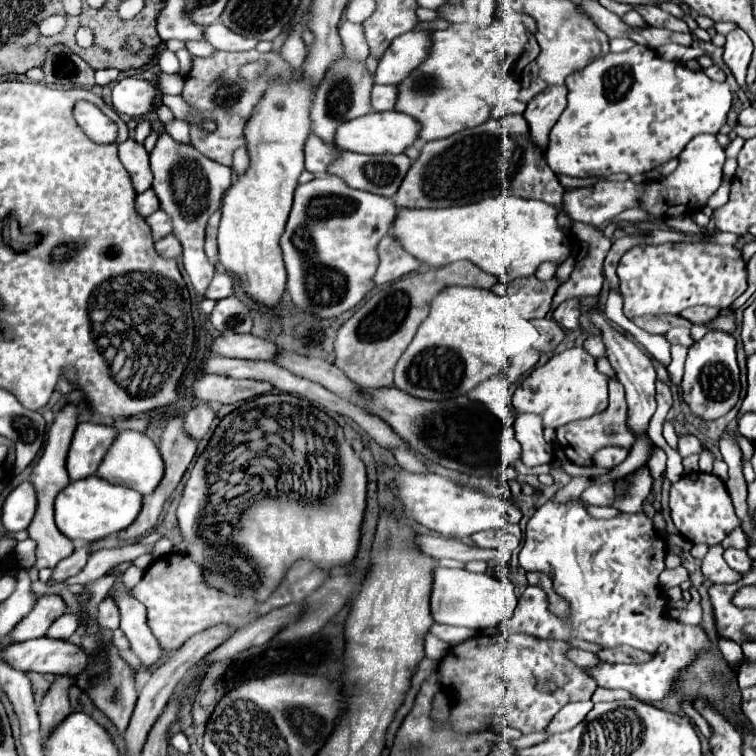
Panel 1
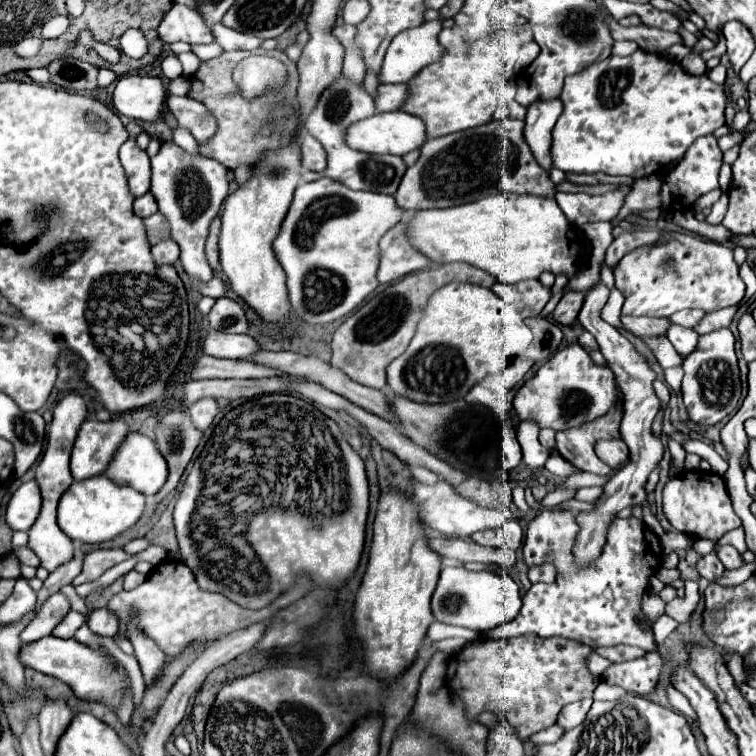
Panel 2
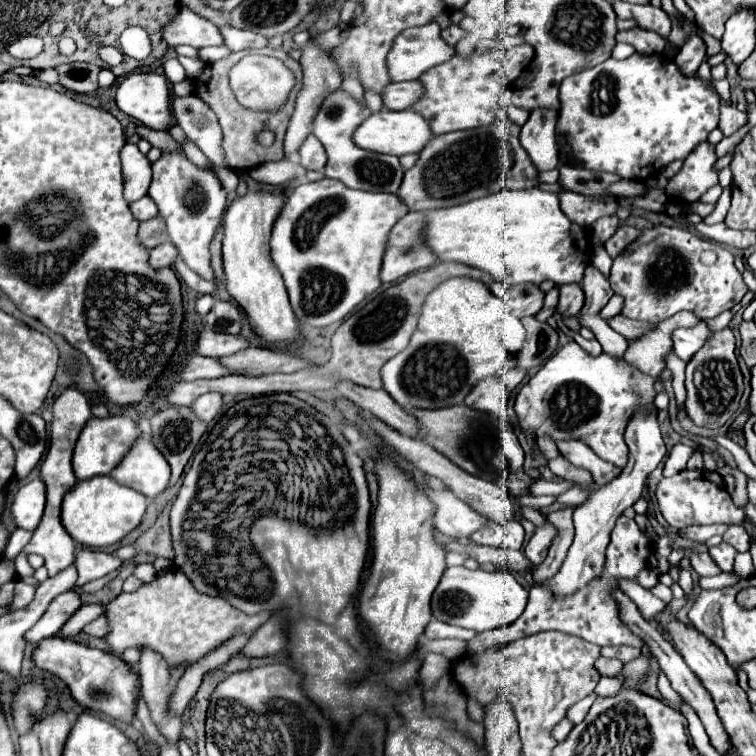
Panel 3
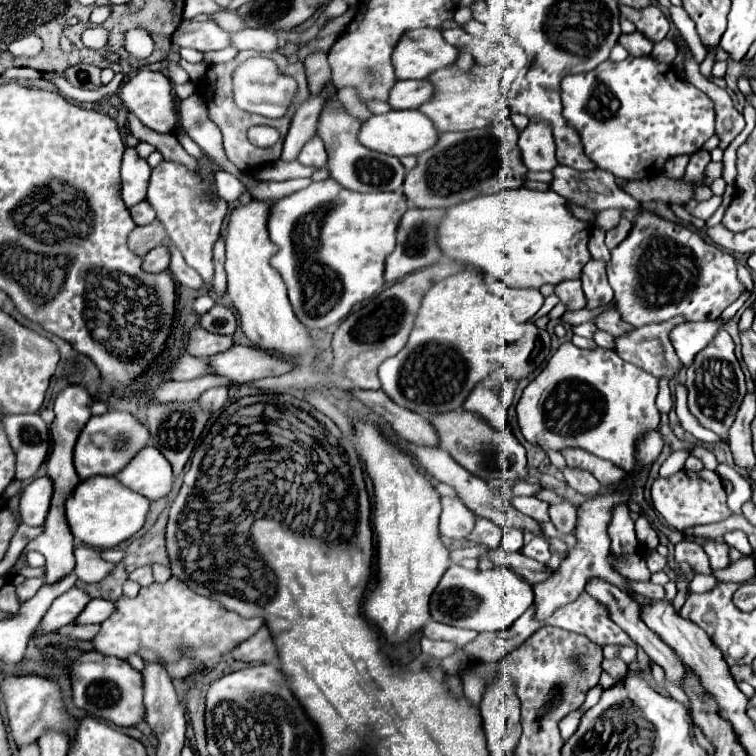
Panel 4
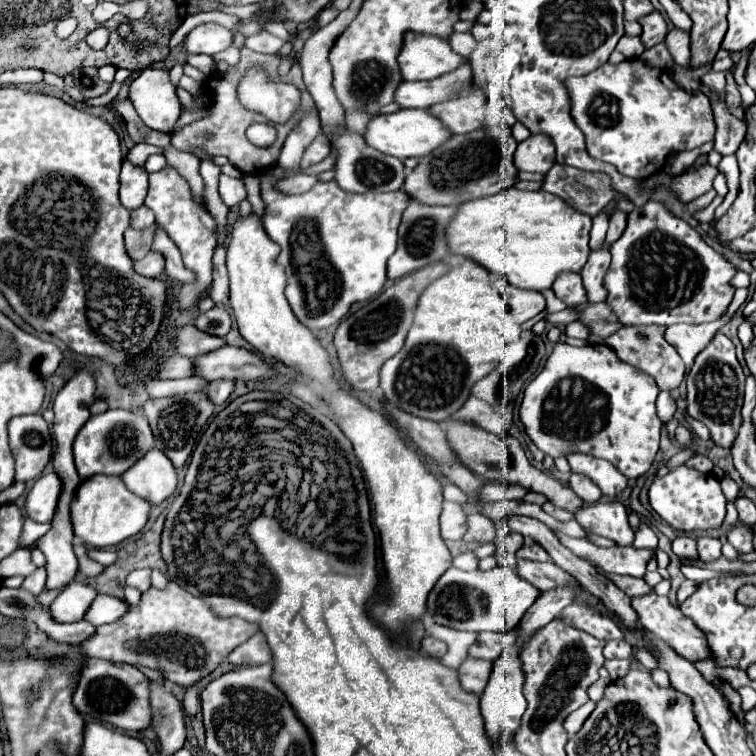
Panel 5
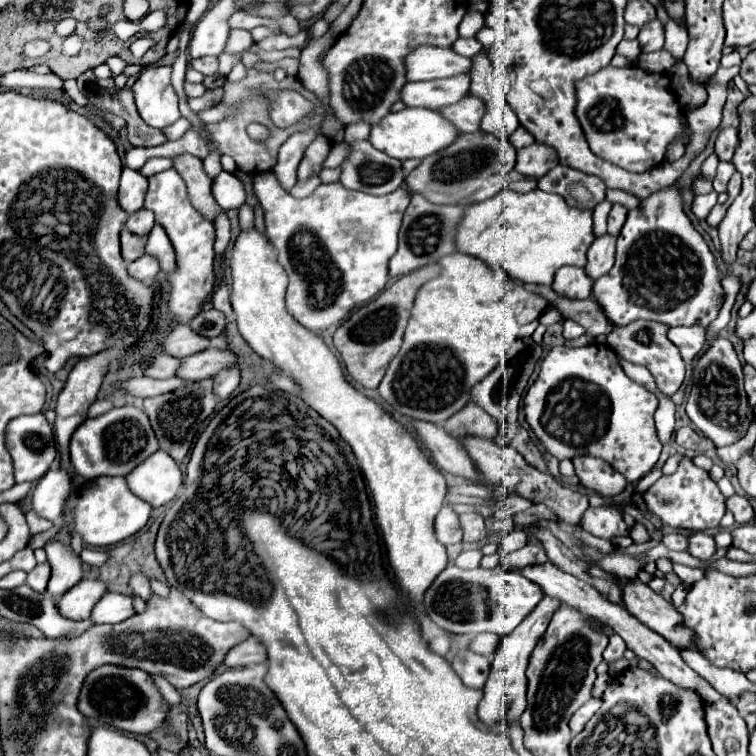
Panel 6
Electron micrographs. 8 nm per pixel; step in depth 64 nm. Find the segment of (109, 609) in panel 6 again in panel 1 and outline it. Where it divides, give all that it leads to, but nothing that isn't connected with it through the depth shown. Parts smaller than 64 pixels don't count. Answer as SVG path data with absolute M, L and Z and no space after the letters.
M64 614L64 616L60 616L52 626L50 626L50 630L48 630L48 638L58 638L58 640L68 640L74 632L76 632L76 628L78 628L78 616L74 616L74 614Z

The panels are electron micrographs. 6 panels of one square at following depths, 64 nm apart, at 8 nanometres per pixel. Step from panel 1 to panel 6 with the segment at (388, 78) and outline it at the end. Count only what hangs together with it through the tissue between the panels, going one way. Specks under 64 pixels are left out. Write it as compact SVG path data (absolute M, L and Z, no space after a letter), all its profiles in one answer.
M422 46L416 48L406 58L406 78L408 80L436 80L450 78L458 74L468 74L472 60L458 56L452 48Z

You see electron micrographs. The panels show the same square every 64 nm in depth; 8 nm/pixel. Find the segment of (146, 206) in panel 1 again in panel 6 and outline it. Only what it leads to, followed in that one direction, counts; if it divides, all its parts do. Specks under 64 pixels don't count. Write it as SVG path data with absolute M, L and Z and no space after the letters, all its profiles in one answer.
M144 208L130 214L126 220L126 228L138 236L146 236L152 230L152 226L154 226L154 214L150 210L144 210Z

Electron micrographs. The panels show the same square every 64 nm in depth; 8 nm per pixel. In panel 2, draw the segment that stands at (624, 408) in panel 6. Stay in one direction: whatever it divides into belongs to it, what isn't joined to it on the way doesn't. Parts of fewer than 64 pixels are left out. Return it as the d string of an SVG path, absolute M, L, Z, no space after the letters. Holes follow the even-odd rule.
M574 342L558 350L542 368L538 368L534 378L524 382L524 386L516 392L514 410L520 420L532 420L540 428L560 432L566 428L578 428L608 414L616 404L620 404L620 400L622 390L612 368L608 364L594 364L588 352ZM618 438L598 440L594 448L596 448L596 456L602 462L606 462L608 466L612 466L612 468L616 468L616 466L620 466L620 464L626 462L626 456L628 456L626 444L622 440L618 440Z

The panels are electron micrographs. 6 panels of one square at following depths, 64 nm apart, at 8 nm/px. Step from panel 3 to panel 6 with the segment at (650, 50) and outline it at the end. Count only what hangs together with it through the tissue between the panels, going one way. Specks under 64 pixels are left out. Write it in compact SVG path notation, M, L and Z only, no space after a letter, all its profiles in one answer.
M622 40L618 44L618 54L620 56L626 56L628 60L636 60L638 54L640 54L640 44L638 40Z

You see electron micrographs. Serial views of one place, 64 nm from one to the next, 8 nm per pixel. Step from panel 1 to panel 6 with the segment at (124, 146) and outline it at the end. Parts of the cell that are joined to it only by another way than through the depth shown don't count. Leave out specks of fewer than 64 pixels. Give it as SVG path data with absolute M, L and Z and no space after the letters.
M124 168L120 180L120 192L118 192L118 202L122 210L128 214L140 210L144 204L146 188L148 188L148 180L140 172Z

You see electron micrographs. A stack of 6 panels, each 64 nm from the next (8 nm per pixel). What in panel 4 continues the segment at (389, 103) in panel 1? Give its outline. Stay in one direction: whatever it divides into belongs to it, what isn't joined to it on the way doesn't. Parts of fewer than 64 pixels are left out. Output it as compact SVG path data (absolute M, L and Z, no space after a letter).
M400 80L390 90L390 106L394 110L420 108L434 96L434 84L430 80Z

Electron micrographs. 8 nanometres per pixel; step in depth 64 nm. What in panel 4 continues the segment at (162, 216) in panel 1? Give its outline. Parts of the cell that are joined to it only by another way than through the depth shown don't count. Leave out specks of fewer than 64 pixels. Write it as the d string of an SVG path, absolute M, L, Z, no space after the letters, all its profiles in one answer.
M154 220L148 226L138 226L128 234L128 246L136 256L144 256L148 254L152 248L156 248L158 244L162 244L166 238L166 230L162 228L162 224L158 224L158 220Z

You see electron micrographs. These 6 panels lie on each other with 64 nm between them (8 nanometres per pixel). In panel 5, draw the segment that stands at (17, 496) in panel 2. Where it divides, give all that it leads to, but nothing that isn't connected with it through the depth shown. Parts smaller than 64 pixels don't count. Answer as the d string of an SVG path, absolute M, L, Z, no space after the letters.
M48 472L40 476L34 482L32 490L28 492L28 500L26 500L28 516L34 518L36 522L50 522L54 518L60 492L62 492L62 480L58 478L56 472Z

